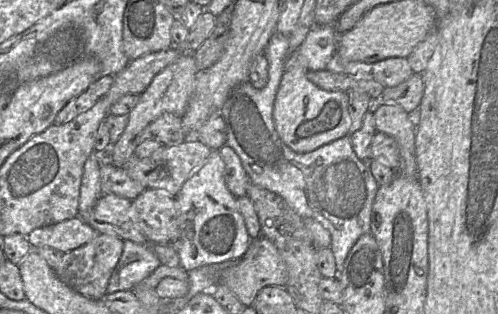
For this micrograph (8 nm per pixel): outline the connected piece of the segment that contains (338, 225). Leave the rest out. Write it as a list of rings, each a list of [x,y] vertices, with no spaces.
[[[277,31],[274,32],[265,48],[265,56],[268,60],[268,81],[266,85],[257,89],[249,81],[238,84],[229,92],[220,109],[227,129],[226,144],[241,159],[251,183],[280,195],[300,217],[312,218],[330,232],[330,248],[335,258],[336,268],[337,270],[342,269],[342,260],[344,263],[358,238],[371,230],[372,205],[379,184],[369,168],[369,162],[360,160],[355,154],[350,135],[306,153],[297,153],[282,142],[274,125],[273,105],[289,57],[289,36]]]

